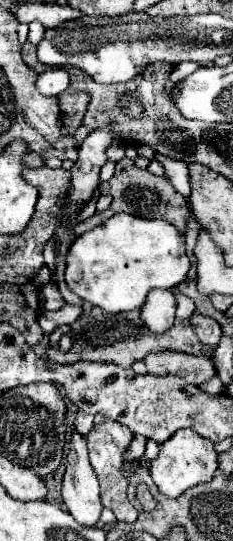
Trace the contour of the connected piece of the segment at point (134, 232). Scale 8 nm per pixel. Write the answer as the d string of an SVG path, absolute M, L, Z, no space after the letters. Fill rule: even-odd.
M117 213L71 243L65 283L83 301L107 313L121 313L139 309L151 289L175 287L187 277L187 271L189 259L185 255L185 239L171 223Z

